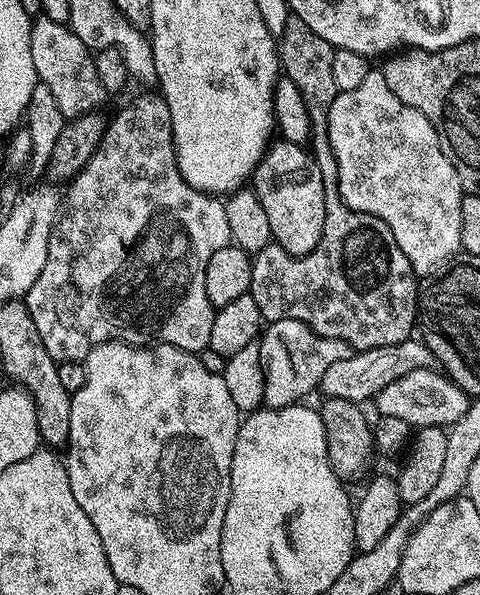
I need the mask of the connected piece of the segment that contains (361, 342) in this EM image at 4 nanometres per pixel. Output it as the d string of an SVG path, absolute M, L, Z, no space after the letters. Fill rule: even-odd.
M292 16L285 23L285 31L277 38L279 64L282 76L293 79L311 120L310 152L317 167L321 167L321 183L325 187L325 227L317 247L303 257L294 257L280 245L270 244L254 254L251 263L251 298L257 303L264 322L270 323L281 319L297 319L305 323L317 335L329 339L341 339L351 344L352 350L376 349L386 345L400 345L412 336L417 325L417 302L419 286L417 274L411 269L410 261L394 242L390 227L381 219L371 214L351 210L343 201L338 191L337 161L327 139L327 112L339 94L337 83L333 83L333 55L335 49L305 23L305 19Z

